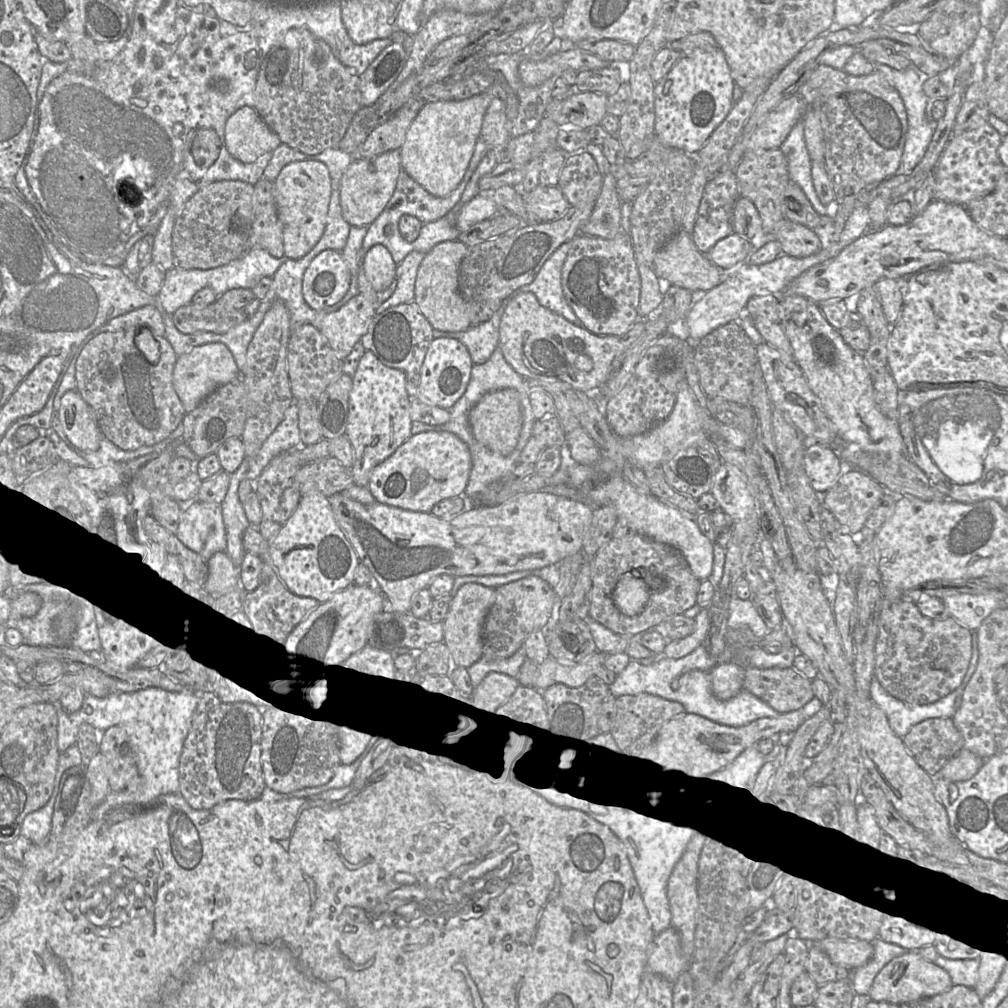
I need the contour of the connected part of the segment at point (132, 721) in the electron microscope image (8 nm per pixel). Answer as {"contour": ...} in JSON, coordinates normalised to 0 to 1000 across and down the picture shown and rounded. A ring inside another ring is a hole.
{"contour":[[[147,682],[128,688],[109,688],[101,692],[84,689],[80,702],[73,707],[66,707],[59,698],[54,698],[57,708],[57,741],[60,747],[74,738],[81,717],[87,717],[101,725],[110,720],[120,720],[129,734],[139,769],[138,781],[135,784],[107,787],[91,805],[89,814],[98,813],[109,804],[121,799],[144,798],[162,788],[178,787],[178,753],[195,694],[196,689],[192,688]],[[85,701],[90,701],[90,707],[85,707]]]}

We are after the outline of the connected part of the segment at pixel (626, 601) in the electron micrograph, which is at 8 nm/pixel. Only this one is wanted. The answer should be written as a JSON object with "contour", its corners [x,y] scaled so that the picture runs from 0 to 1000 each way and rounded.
{"contour":[[[624,567],[612,577],[607,594],[617,609],[627,612],[635,609],[641,602],[644,596],[644,582],[631,567]]]}

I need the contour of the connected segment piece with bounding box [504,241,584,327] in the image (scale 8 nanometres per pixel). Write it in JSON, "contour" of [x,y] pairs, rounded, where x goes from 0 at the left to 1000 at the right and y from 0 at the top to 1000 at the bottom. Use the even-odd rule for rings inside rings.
{"contour":[[[565,239],[558,241],[540,260],[530,278],[507,292],[504,298],[501,297],[501,303],[515,291],[528,290],[539,305],[571,323],[579,324],[563,301],[558,287],[558,265],[565,246]]]}

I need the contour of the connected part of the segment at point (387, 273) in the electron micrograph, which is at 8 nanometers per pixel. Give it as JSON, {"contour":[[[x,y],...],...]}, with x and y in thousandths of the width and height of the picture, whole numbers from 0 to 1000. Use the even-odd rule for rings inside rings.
{"contour":[[[374,242],[369,244],[360,257],[360,268],[372,289],[384,287],[393,277],[394,262],[385,247]]]}

